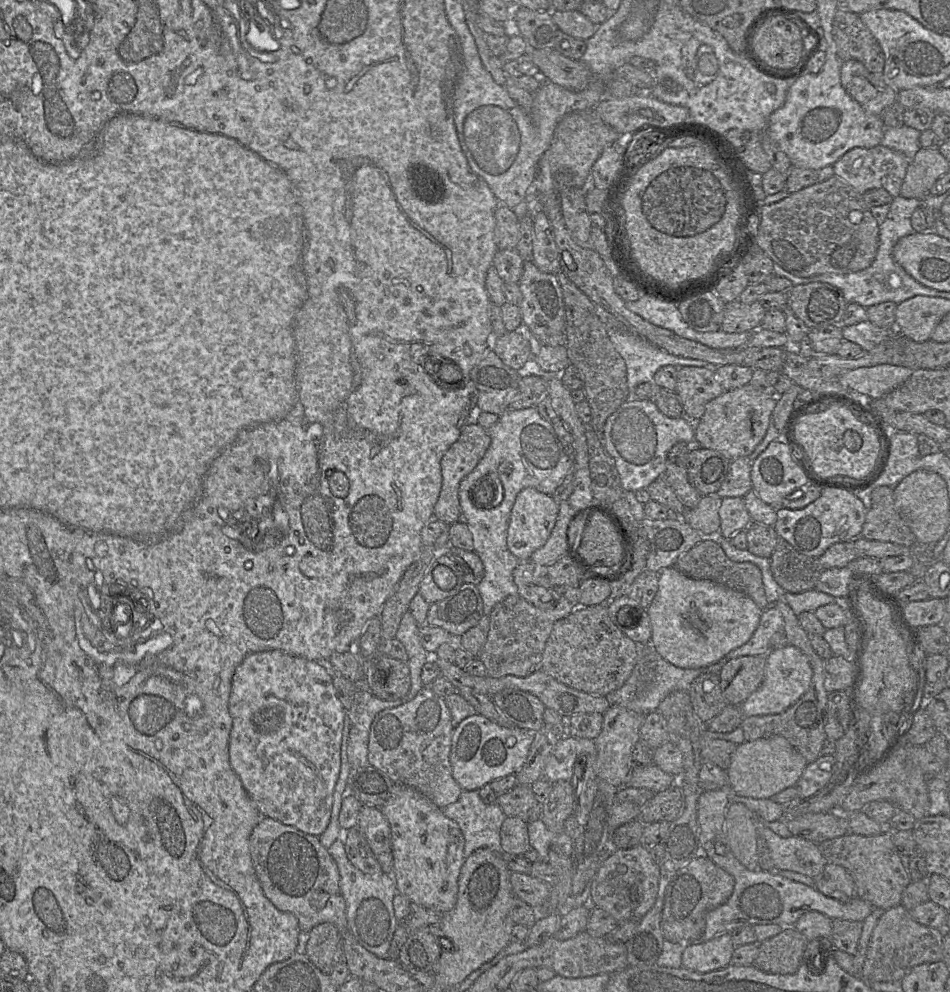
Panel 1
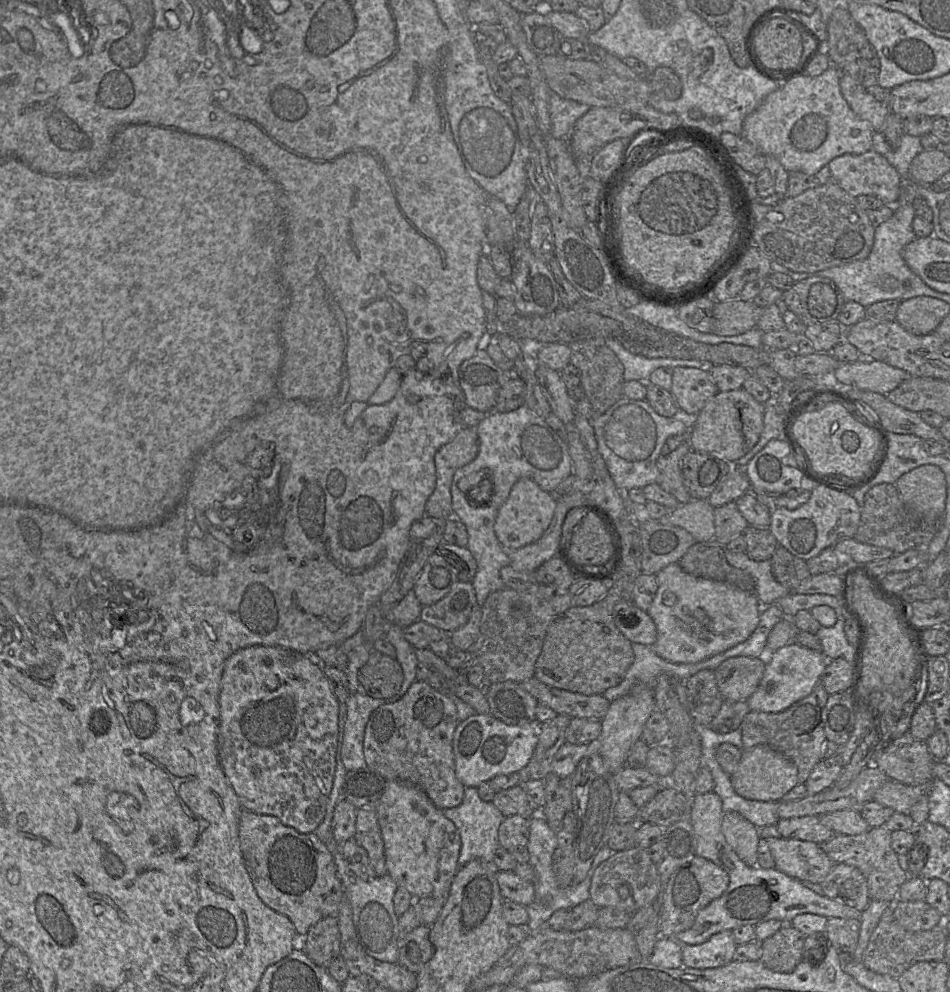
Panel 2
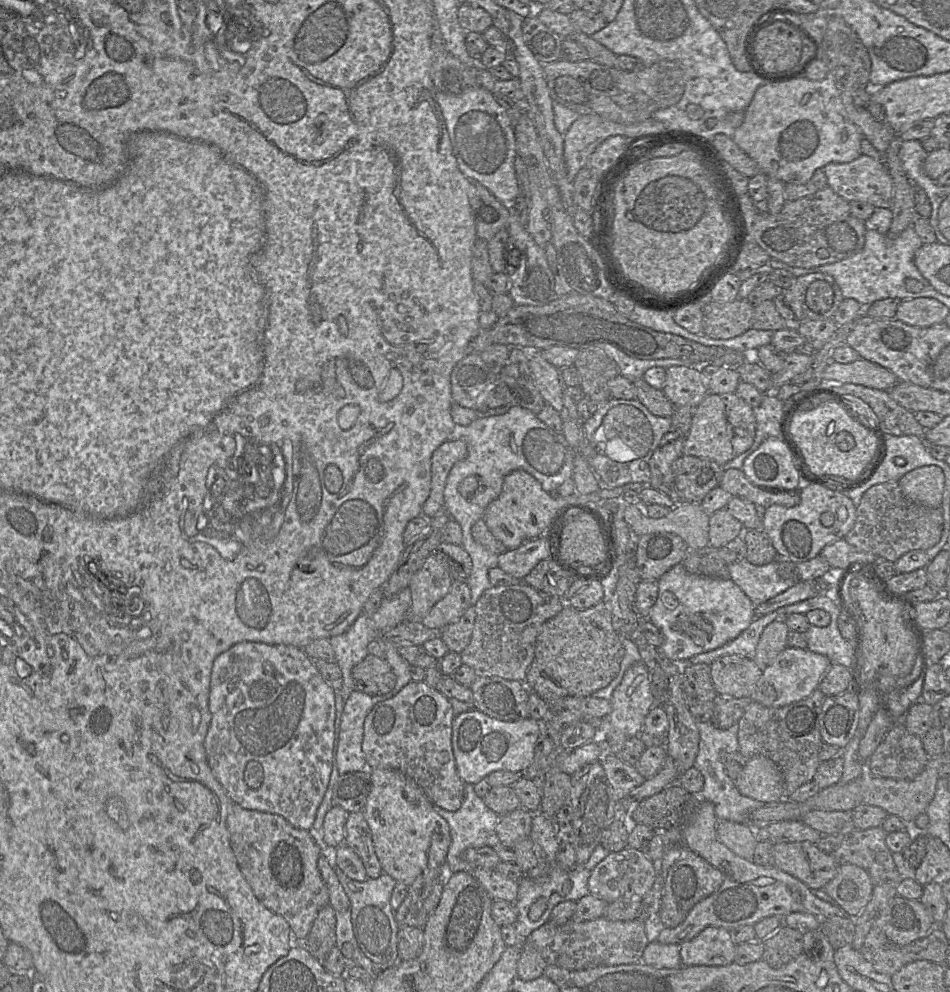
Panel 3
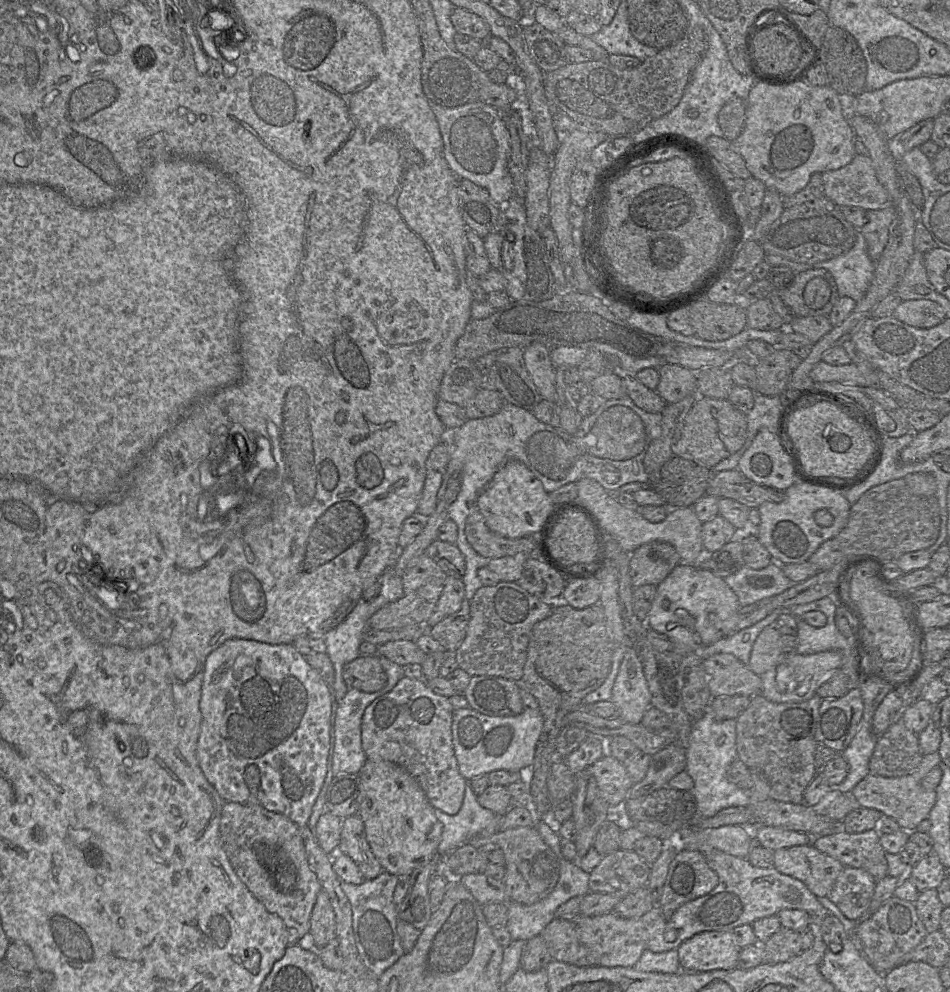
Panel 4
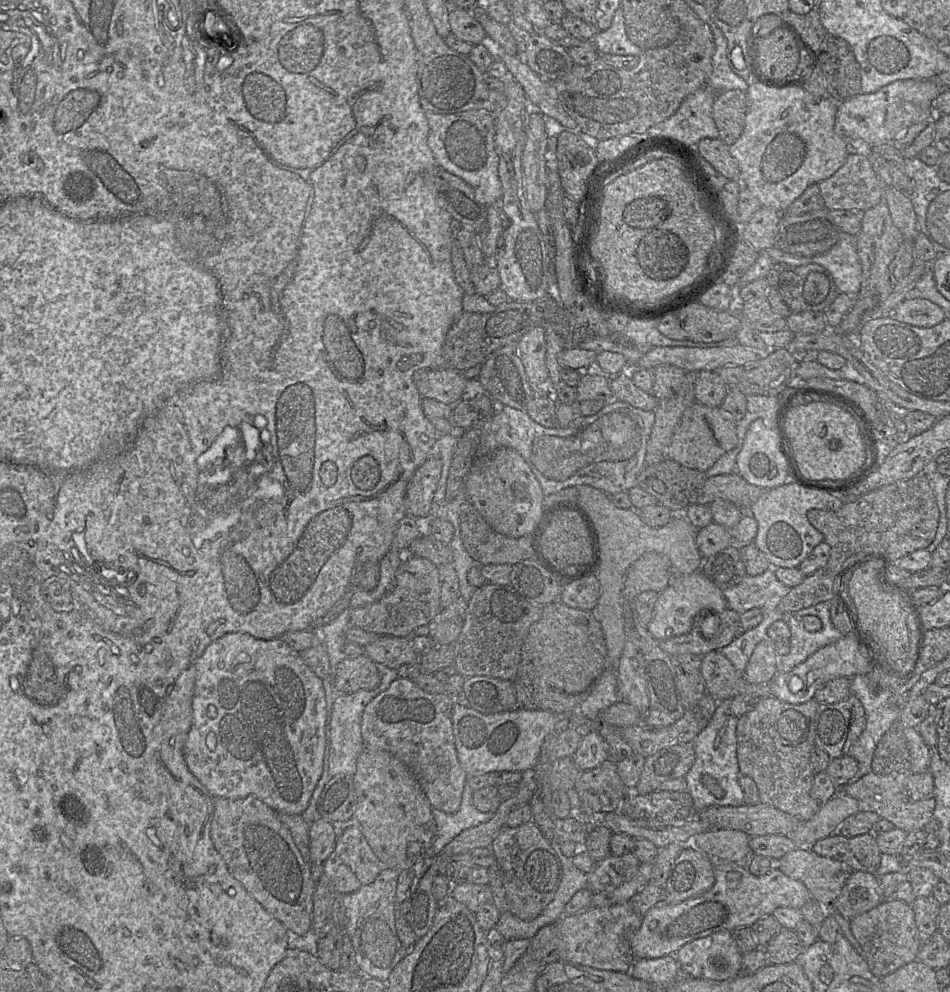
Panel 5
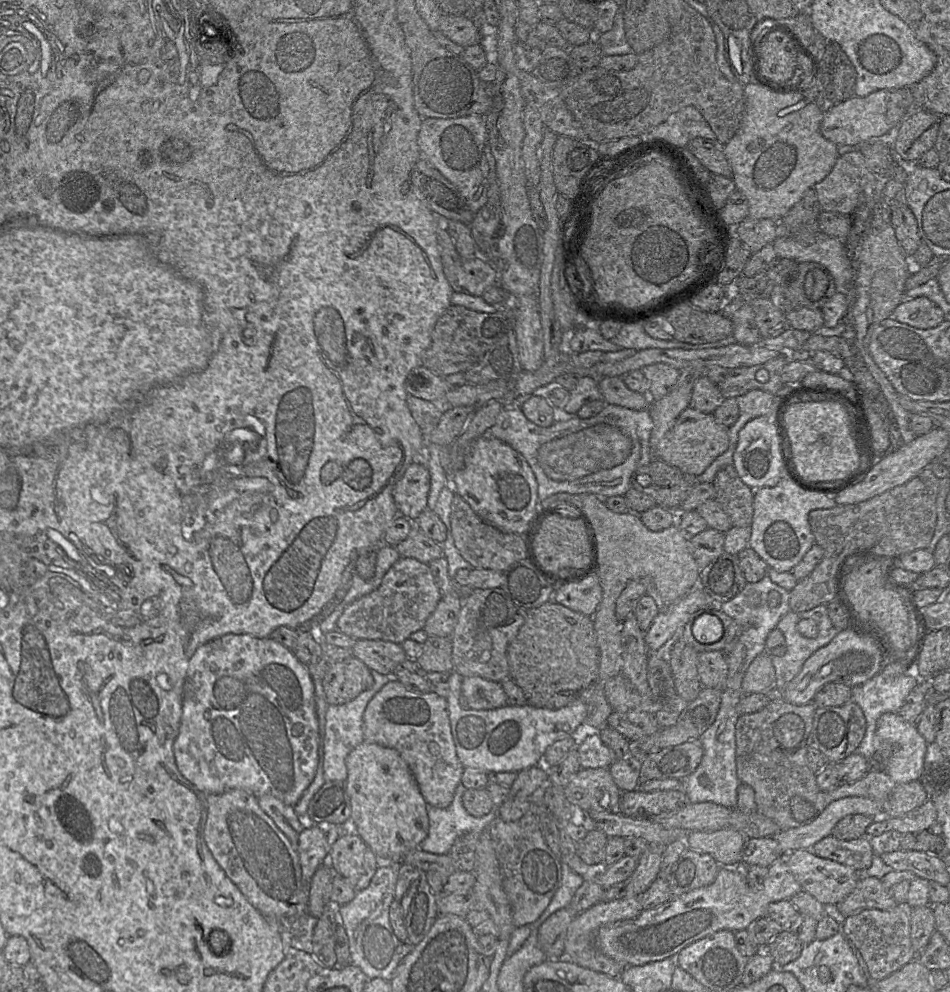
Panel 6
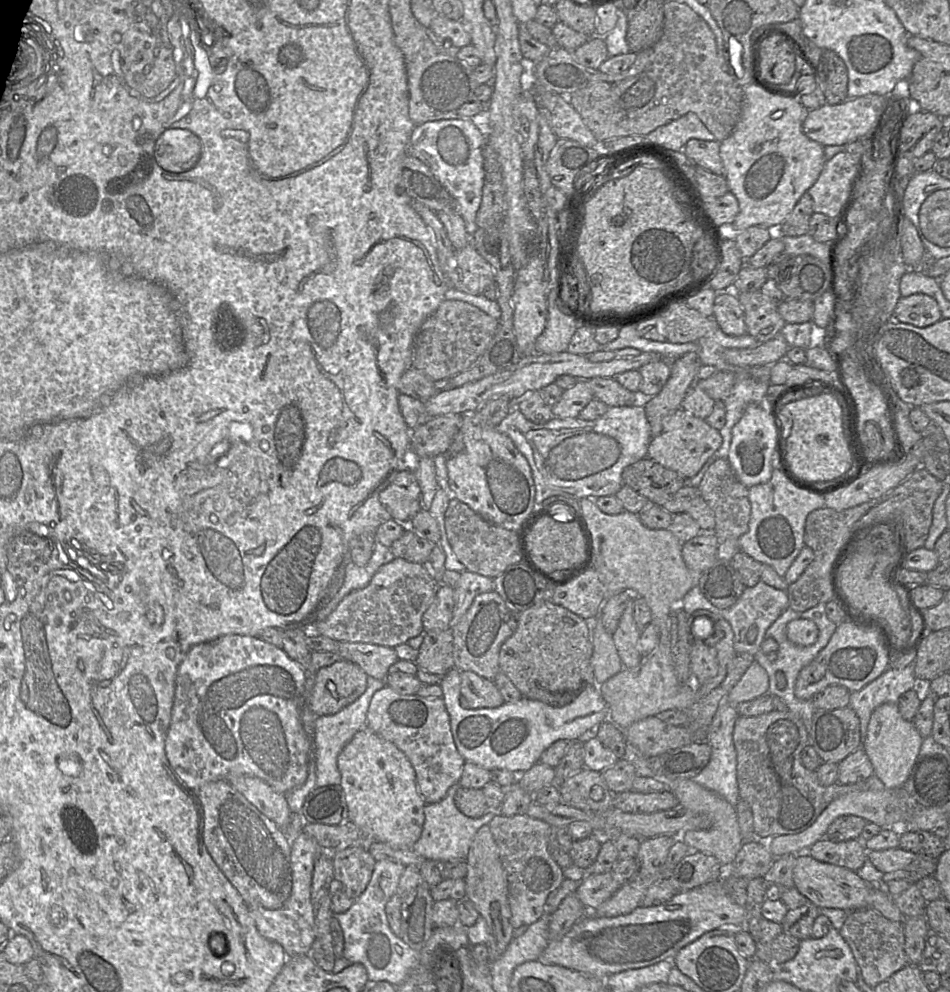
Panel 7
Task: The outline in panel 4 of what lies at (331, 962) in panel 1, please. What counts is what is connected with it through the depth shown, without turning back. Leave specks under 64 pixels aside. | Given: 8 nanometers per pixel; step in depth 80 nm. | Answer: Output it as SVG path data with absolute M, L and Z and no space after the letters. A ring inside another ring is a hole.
M321 890L316 898L310 917L310 930L318 948L336 938L336 920L327 893Z

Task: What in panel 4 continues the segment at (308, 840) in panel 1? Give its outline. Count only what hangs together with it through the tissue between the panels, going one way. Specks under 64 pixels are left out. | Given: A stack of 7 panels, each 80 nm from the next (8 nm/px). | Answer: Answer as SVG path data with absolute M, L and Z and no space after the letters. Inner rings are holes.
M224 802L219 833L223 849L240 880L270 912L278 915L287 928L293 928L298 936L310 930L310 917L318 893L322 887L308 863L299 826L283 814L269 811L260 805Z

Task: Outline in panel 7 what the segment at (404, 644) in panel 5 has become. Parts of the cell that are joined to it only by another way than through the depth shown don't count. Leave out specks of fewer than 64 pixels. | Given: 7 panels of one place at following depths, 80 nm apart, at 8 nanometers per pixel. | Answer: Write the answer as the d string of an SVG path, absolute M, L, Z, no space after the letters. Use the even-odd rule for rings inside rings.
M340 642L337 653L342 659L359 665L368 676L385 680L389 667L399 658L394 647L372 643Z

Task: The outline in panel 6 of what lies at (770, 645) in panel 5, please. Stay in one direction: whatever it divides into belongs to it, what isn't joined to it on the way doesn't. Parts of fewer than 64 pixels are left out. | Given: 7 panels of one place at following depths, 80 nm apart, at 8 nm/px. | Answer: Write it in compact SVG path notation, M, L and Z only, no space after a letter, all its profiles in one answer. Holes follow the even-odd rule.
M766 650L757 655L748 666L741 684L742 693L765 694L774 687L775 678L772 658L769 651Z

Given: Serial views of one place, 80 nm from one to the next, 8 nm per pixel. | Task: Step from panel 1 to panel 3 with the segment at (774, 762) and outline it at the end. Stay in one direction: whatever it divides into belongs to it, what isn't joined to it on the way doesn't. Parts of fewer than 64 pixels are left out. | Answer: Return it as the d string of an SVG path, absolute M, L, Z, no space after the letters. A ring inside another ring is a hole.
M762 755L746 761L742 771L734 780L734 785L743 796L764 804L786 797L779 767Z

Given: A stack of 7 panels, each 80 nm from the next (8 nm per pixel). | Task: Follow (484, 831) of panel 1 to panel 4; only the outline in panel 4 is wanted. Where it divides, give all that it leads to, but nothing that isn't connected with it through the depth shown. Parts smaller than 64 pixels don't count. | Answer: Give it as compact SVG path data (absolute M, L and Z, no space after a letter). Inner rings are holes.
M469 781L464 790L464 800L459 812L449 815L435 808L434 814L442 823L441 840L437 848L440 855L450 855L456 848L467 844L486 828L495 818L495 814L483 808Z

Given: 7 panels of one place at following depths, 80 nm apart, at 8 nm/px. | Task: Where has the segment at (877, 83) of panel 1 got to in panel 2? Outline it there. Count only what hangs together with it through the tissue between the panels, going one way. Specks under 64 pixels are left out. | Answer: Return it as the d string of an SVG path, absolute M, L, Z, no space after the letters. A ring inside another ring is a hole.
M841 74L840 91L860 119L868 121L875 132L884 134L884 124L892 113L890 90Z

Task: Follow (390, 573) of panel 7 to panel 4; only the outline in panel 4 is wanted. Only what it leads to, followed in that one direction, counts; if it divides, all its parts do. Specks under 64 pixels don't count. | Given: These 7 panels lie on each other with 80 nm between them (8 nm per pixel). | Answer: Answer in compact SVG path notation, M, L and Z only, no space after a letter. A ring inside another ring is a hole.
M422 555L413 559L401 576L403 596L375 612L368 620L369 630L395 630L409 625L426 624L442 594L446 578L445 572L430 557Z

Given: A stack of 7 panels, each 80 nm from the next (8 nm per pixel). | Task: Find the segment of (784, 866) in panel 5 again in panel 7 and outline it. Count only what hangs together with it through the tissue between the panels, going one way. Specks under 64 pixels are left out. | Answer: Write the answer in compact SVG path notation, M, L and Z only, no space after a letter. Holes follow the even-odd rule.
M808 852L796 856L793 868L794 887L810 902L822 908L838 908L846 911L868 907L868 897L873 885L868 884L858 874L845 867L814 859Z

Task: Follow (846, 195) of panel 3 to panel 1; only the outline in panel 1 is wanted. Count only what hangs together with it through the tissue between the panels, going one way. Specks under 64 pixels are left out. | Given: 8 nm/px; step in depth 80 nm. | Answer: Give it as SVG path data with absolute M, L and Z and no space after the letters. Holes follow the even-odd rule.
M879 144L873 148L853 148L837 160L832 167L834 175L841 178L861 195L871 189L885 189L895 198L900 195L910 162L911 160L904 153Z

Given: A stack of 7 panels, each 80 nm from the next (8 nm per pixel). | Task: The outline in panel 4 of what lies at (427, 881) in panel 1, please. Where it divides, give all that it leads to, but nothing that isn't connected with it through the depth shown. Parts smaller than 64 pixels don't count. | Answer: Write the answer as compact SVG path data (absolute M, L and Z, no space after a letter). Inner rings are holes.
M368 758L360 773L361 802L358 815L362 819L365 835L371 850L382 866L382 870L393 875L410 875L416 868L428 863L437 852L441 840L443 825L434 814L418 782L401 766L386 760Z

